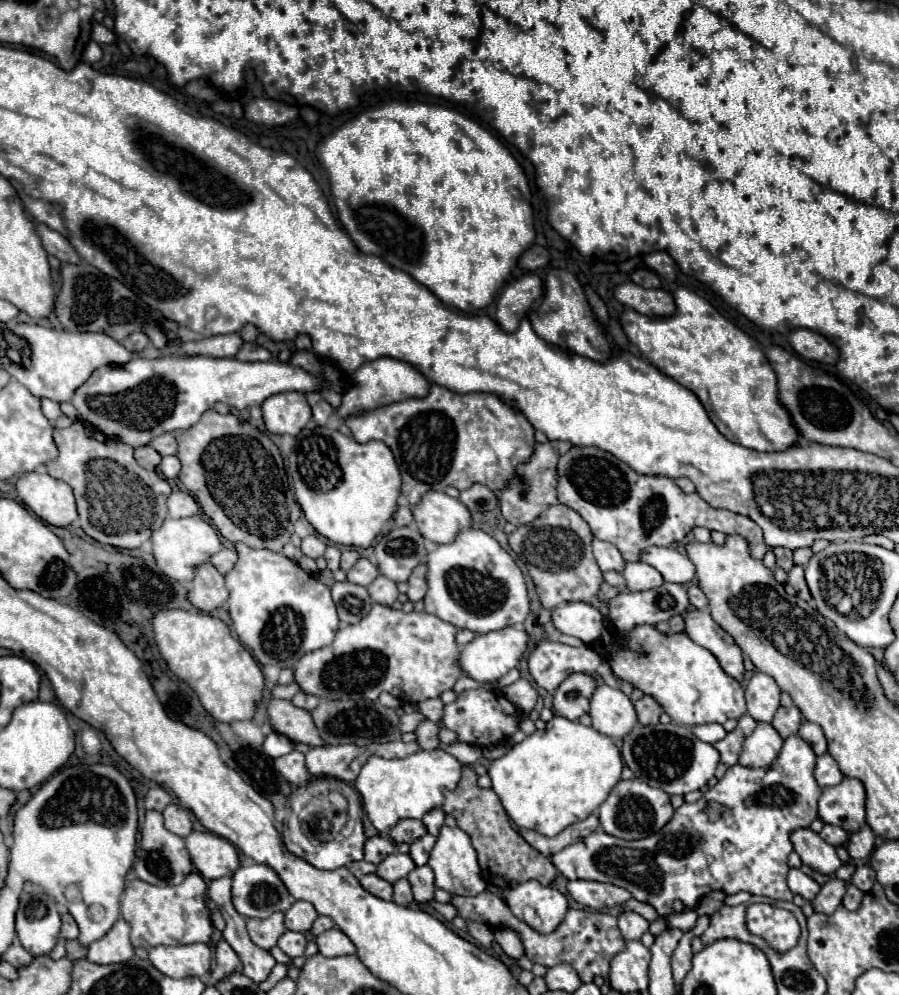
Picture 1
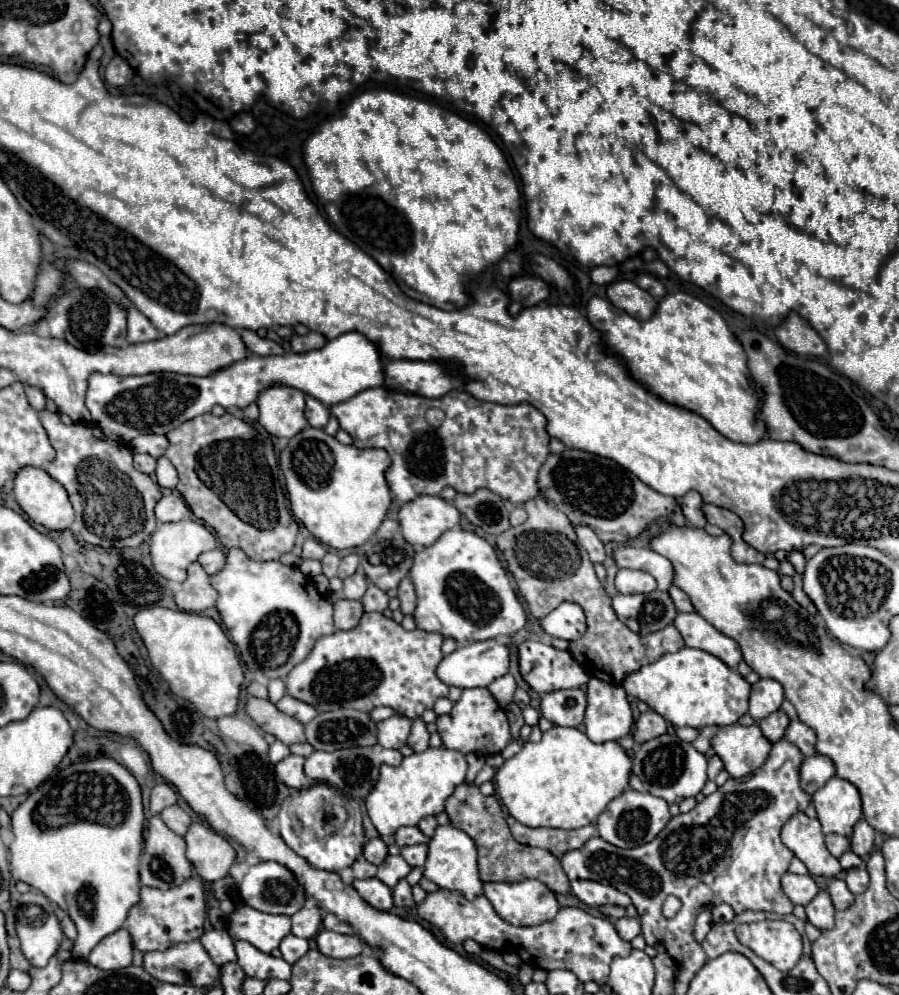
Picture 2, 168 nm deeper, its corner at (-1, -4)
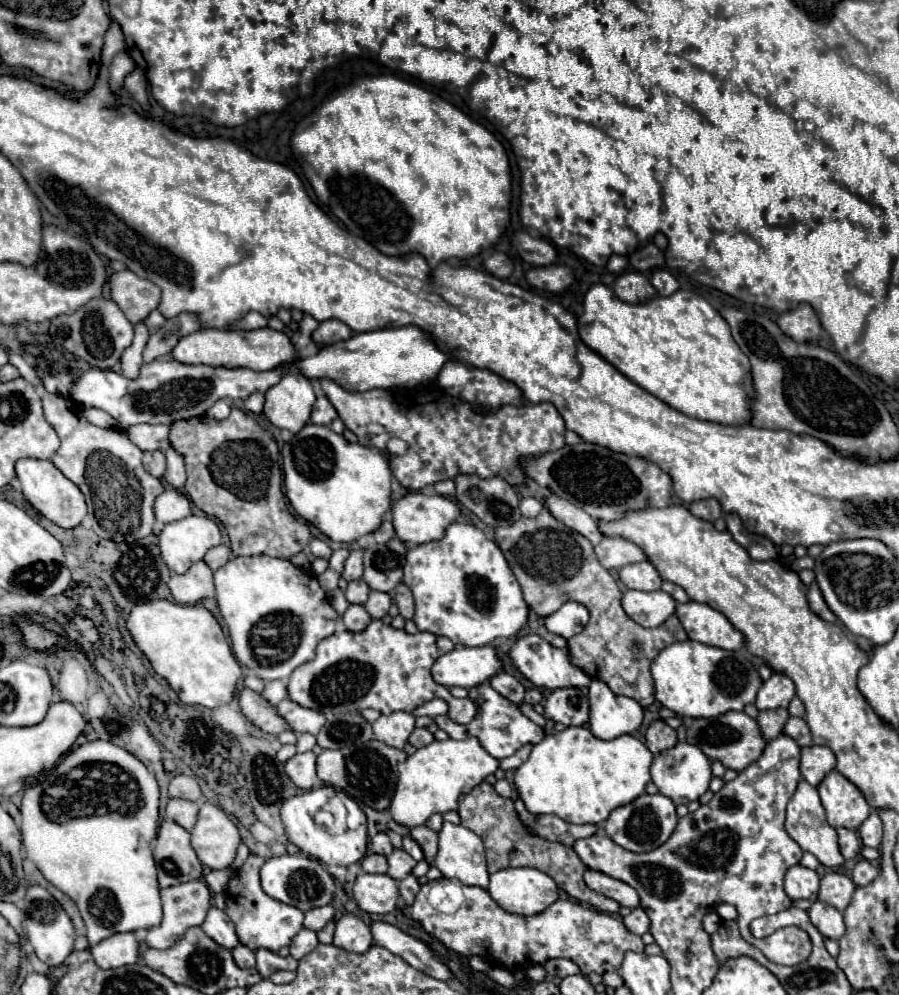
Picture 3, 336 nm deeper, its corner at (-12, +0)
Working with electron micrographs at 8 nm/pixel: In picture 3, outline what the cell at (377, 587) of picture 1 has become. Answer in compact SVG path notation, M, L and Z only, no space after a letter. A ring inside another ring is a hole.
M370 591L370 597L368 601L364 603L366 611L370 613L370 617L376 617L376 619L382 619L388 615L388 609L390 609L390 595L388 593L382 593L382 591Z

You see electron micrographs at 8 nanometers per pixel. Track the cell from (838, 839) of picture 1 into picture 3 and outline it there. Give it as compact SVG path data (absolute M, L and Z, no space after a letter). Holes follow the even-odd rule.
M838 829L838 843L844 859L854 859L860 853L860 839L856 831L848 829Z

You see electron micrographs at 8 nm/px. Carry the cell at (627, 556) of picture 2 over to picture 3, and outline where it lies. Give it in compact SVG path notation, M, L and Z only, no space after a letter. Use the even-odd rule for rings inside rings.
M606 537L600 545L596 545L596 555L606 569L622 569L630 563L650 561L650 557L636 543L620 537Z

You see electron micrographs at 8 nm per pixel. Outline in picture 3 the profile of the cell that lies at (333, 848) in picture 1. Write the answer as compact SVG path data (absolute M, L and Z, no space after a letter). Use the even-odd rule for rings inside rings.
M324 785L320 789L312 789L312 791L306 791L306 793L300 793L300 795L294 795L292 799L288 799L284 805L282 805L282 821L286 825L286 833L288 833L288 839L300 849L304 851L306 855L318 859L320 863L328 865L328 867L334 867L334 865L352 865L352 863L358 863L364 855L366 855L366 849L368 849L368 831L366 831L366 817L362 813L362 809L358 807L356 801L352 801L350 797L344 797L344 805L348 809L348 825L356 825L356 827L348 827L346 833L342 835L330 835L326 831L326 827L320 827L314 823L312 815L326 803L326 797L334 795L336 789L332 789L330 785Z

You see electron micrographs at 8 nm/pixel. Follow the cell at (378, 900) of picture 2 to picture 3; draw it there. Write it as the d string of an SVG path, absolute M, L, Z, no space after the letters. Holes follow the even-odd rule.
M360 873L354 883L354 897L360 909L372 915L384 915L398 905L398 883L390 875L370 875Z

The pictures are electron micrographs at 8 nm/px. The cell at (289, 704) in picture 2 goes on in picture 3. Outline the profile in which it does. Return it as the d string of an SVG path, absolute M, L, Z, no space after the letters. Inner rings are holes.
M284 699L276 705L278 713L288 721L288 725L292 727L292 731L296 733L310 733L310 735L318 735L320 727L326 723L326 717L316 711L316 709L308 709L302 707L290 699Z

